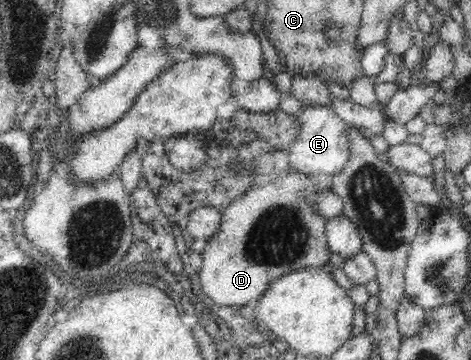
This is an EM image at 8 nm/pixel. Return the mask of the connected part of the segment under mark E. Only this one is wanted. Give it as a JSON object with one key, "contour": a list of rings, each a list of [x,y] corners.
{"contour":[[[324,105],[300,109],[297,117],[301,128],[288,152],[289,167],[306,175],[336,175],[342,171],[350,157],[348,125],[335,112]]]}

